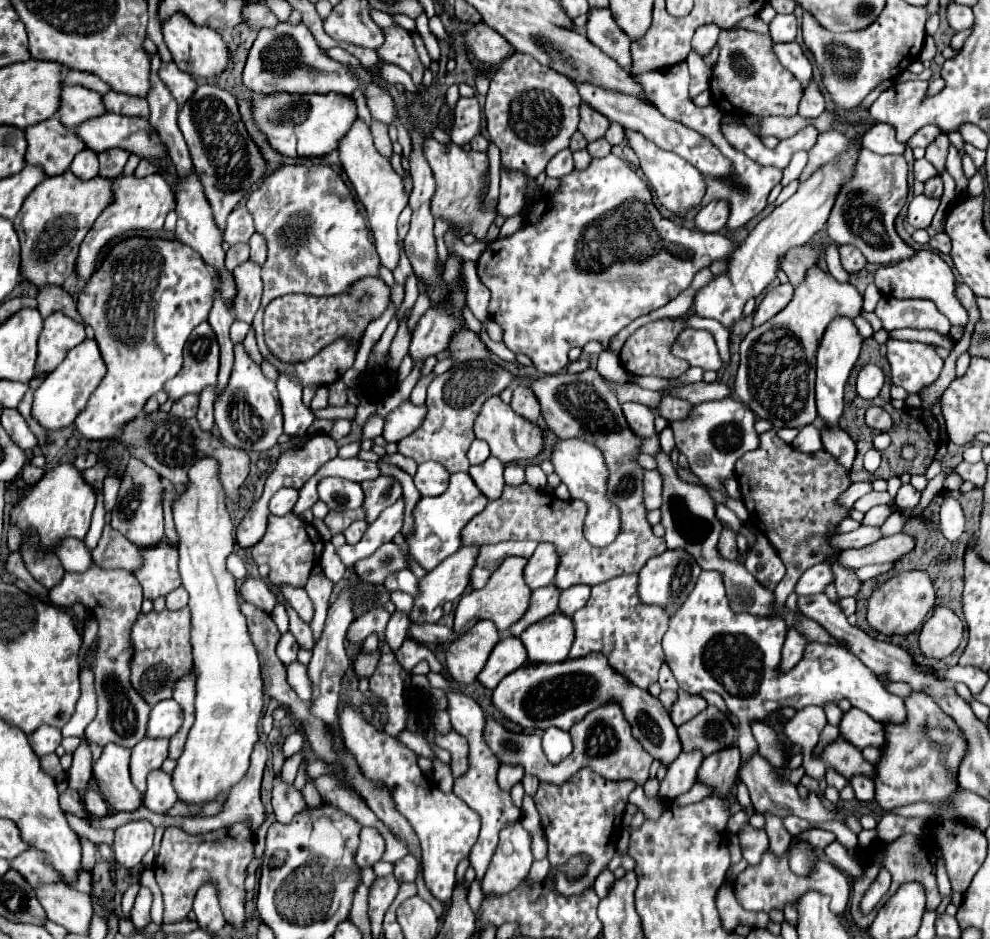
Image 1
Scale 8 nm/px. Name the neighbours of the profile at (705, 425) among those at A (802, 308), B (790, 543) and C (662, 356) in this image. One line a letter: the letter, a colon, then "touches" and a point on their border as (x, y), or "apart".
A: touches (746, 404)
B: touches (746, 453)
C: apart

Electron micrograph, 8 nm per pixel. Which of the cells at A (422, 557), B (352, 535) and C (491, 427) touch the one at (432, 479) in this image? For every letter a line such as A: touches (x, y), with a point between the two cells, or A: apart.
A: touches (440, 493)
B: apart
C: apart

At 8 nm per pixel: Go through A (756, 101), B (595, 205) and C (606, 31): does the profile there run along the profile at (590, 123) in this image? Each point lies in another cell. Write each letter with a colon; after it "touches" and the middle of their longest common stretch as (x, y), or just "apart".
A: apart
B: apart
C: apart

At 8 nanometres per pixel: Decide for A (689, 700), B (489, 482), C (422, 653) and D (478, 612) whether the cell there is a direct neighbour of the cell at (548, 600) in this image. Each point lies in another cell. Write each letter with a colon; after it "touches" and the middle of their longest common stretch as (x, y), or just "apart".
A: apart
B: apart
C: apart
D: touches (524, 613)

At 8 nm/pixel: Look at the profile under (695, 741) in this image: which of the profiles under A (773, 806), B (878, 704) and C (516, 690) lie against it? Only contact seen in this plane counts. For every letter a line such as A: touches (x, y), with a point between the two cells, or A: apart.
A: apart
B: touches (737, 733)
C: touches (679, 739)

